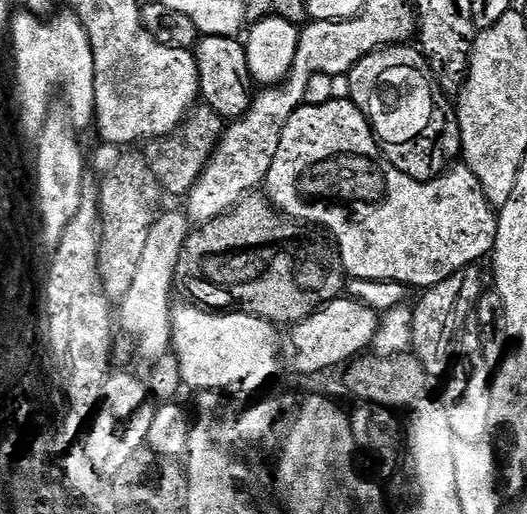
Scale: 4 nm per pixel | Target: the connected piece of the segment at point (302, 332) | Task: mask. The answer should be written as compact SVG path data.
M341 297L327 303L309 319L303 319L291 328L297 369L304 375L316 375L319 371L328 371L331 367L338 366L339 363L347 364L355 360L365 350L363 347L375 340L381 322L381 316L376 311L354 298Z

